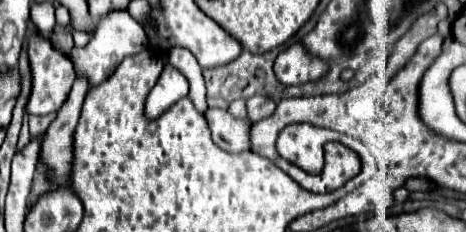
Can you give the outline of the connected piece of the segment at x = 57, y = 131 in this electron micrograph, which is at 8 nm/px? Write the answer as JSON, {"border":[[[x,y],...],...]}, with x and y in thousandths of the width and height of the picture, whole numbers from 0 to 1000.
{"border":[[[170,328],[152,379],[152,405],[144,440],[122,483],[122,509],[109,526],[92,586],[92,638],[88,638],[88,690],[109,724],[109,750],[131,793],[144,784],[152,741],[152,690],[157,690],[157,560],[170,526],[174,457],[195,388],[195,362],[182,328]]]}

